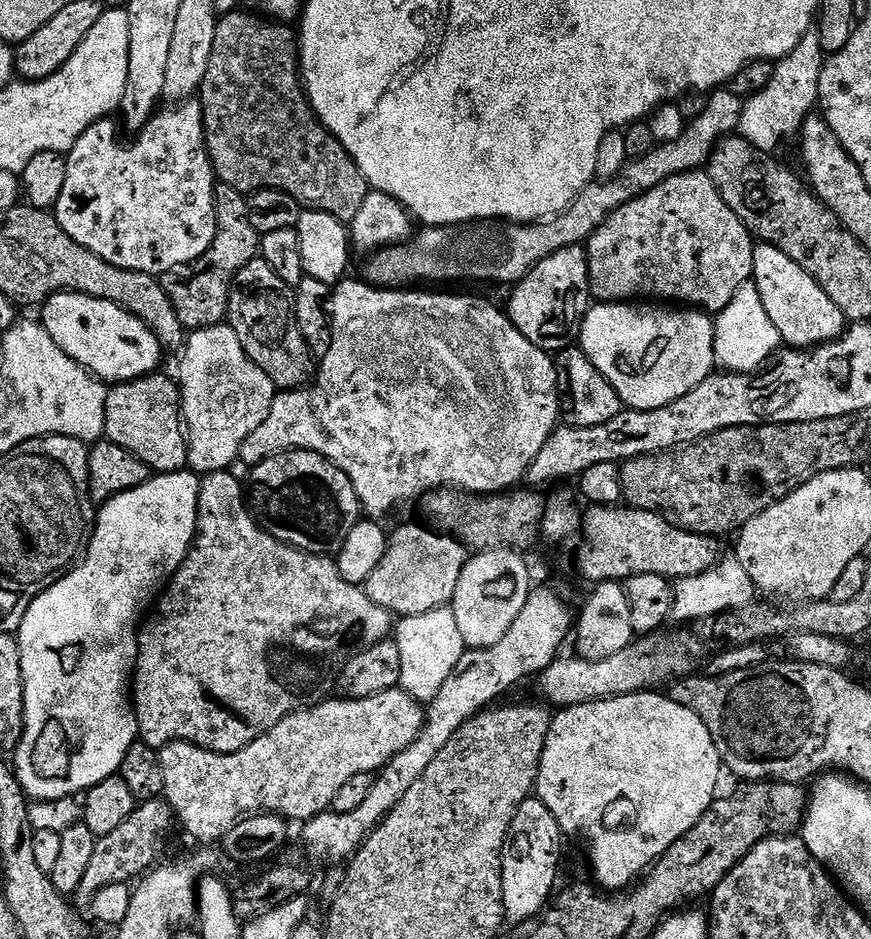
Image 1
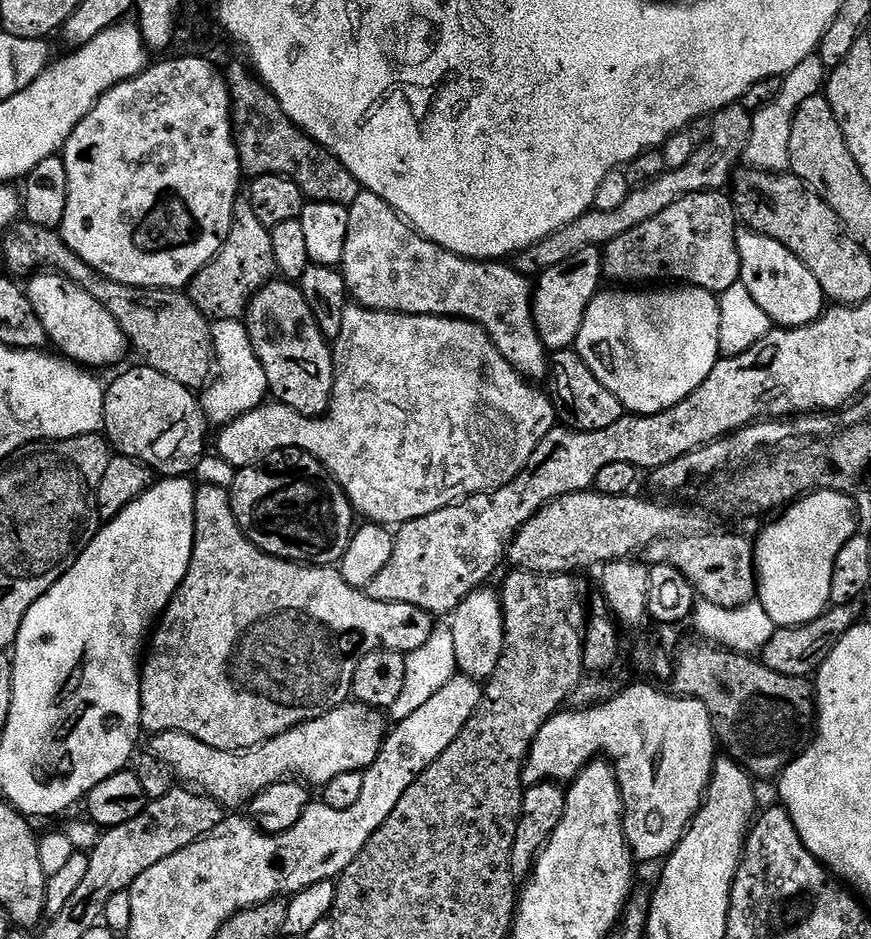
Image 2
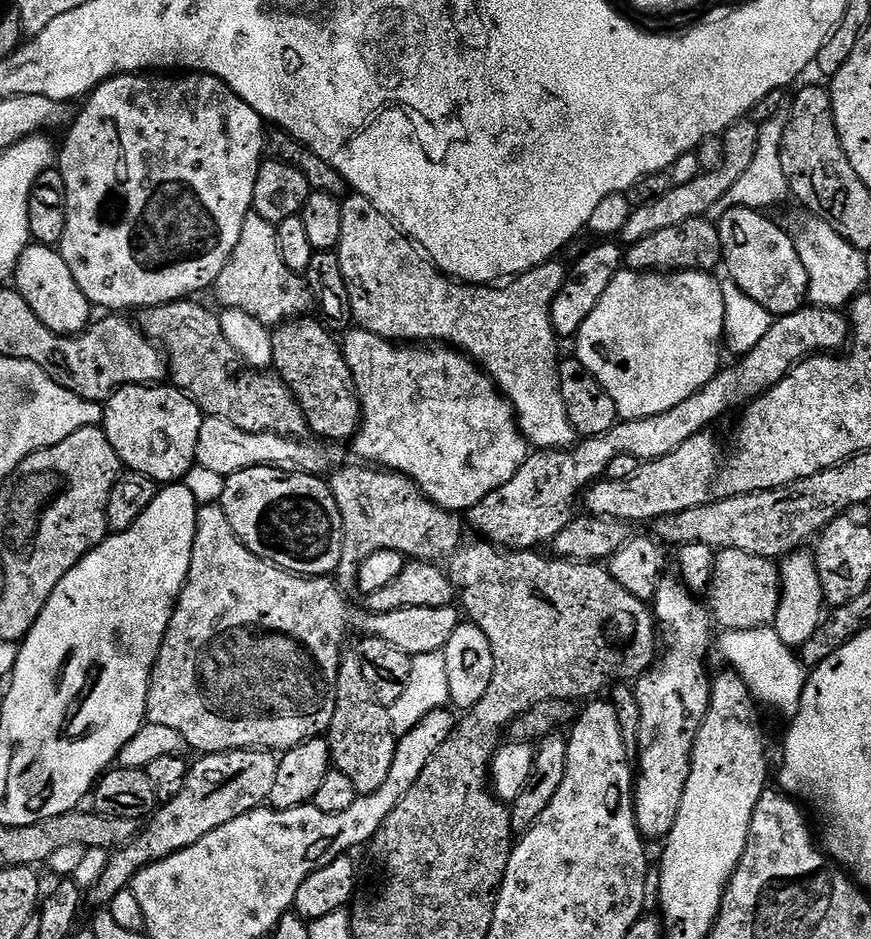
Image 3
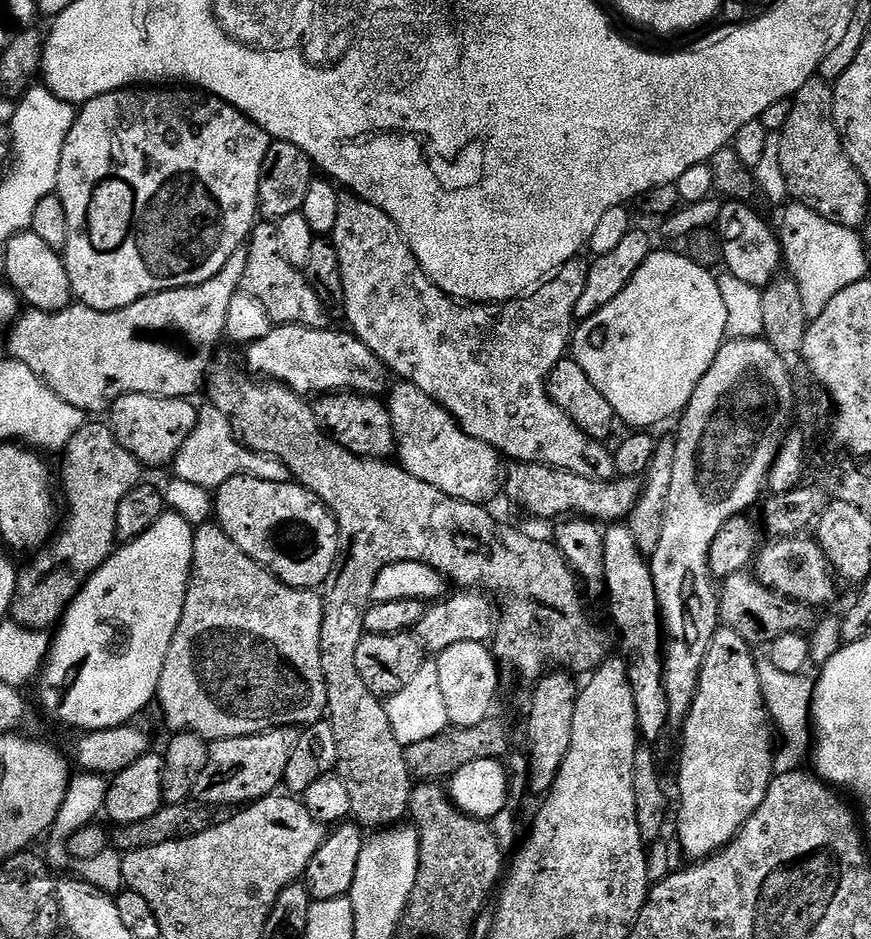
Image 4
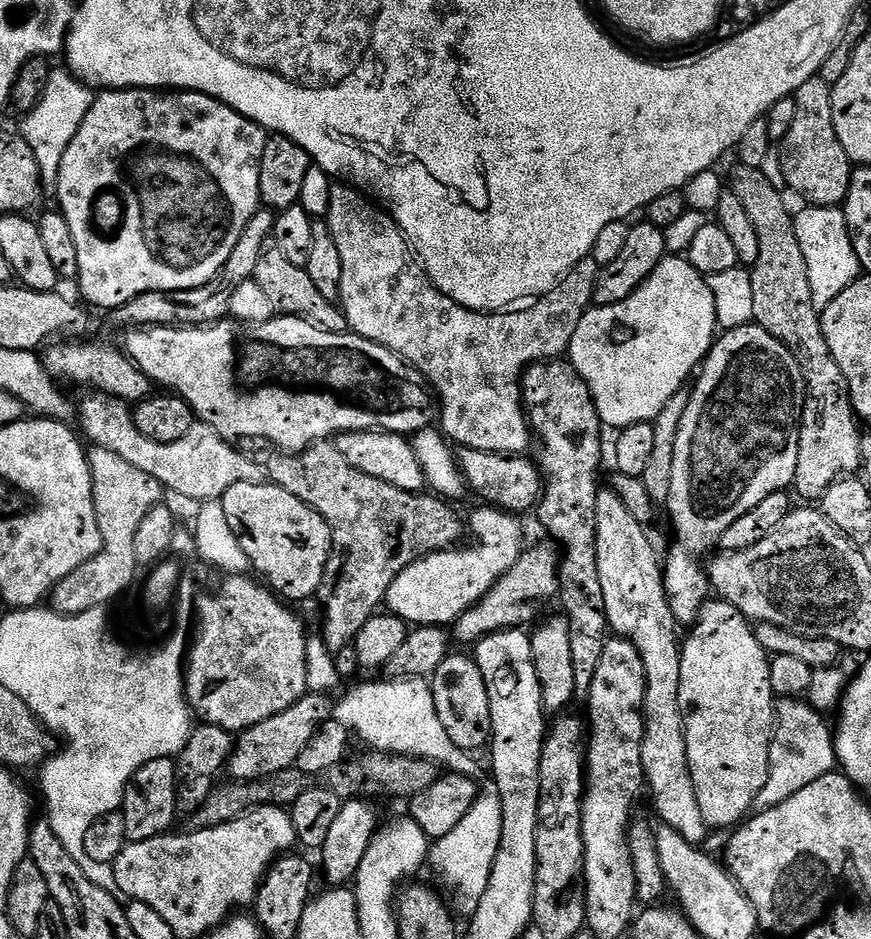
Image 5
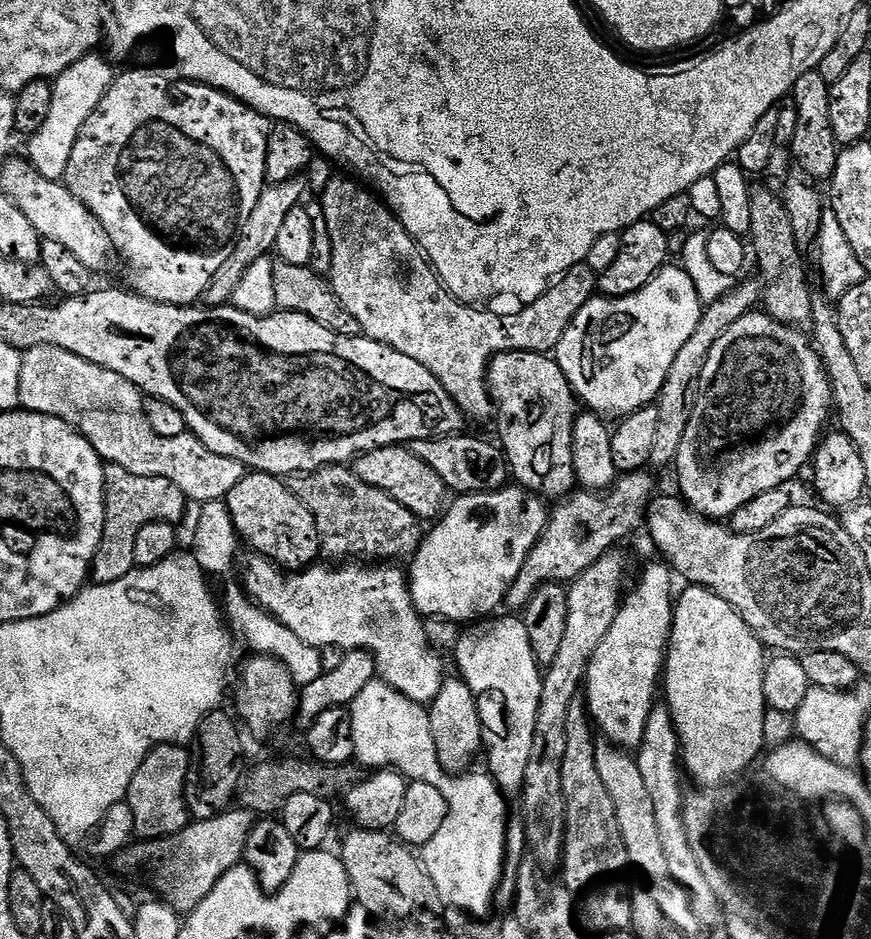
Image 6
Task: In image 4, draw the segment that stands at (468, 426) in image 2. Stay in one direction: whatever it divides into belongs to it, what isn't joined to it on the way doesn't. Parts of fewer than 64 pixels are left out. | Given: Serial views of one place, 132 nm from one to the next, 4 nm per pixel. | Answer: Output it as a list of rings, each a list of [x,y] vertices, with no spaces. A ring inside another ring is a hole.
[[[407,382],[397,385],[387,393],[386,407],[392,415],[400,467],[462,502],[484,504],[495,492],[499,493],[502,488],[500,453],[489,444],[470,438],[441,404],[431,400],[418,386]],[[211,406],[201,407],[196,417],[196,429],[186,438],[182,450],[174,461],[175,475],[181,481],[192,483],[205,490],[215,490],[225,484],[230,478],[238,475],[257,476],[263,480],[277,479],[282,465],[279,460],[266,456],[262,452],[254,452],[244,447],[232,430],[232,423],[222,410]]]

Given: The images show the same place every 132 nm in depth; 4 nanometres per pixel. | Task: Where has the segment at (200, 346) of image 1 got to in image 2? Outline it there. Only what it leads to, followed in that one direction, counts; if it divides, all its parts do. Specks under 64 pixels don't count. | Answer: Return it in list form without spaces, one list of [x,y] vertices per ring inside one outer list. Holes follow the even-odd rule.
[[[240,320],[215,321],[212,324],[212,351],[218,379],[203,389],[202,407],[209,425],[223,426],[261,407],[269,395],[268,383],[266,370],[262,370],[262,362],[258,362],[258,354],[254,354],[254,346],[250,346],[247,323]]]

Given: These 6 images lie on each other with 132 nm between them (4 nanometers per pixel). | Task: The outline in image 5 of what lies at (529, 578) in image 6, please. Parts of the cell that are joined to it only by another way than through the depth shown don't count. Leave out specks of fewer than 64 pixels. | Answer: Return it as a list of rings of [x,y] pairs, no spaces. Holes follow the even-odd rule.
[[[551,543],[548,544],[536,544],[532,549],[529,547],[521,551],[520,561],[506,570],[504,577],[473,608],[456,619],[455,639],[457,636],[462,643],[474,646],[495,632],[505,632],[508,628],[523,629],[537,619],[535,616],[540,612],[539,604],[557,599],[560,590],[560,556],[557,549]]]

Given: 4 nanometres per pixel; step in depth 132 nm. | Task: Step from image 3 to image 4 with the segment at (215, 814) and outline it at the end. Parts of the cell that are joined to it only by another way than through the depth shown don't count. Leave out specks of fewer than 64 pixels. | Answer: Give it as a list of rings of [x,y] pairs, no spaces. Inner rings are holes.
[[[299,727],[275,728],[253,736],[211,741],[206,770],[202,770],[202,774],[196,783],[195,799],[205,806],[215,806],[219,809],[218,807],[224,808],[227,804],[247,806],[264,796],[273,795],[283,785],[286,762],[290,762],[290,754],[294,754],[294,746],[298,746],[300,733],[301,729]]]

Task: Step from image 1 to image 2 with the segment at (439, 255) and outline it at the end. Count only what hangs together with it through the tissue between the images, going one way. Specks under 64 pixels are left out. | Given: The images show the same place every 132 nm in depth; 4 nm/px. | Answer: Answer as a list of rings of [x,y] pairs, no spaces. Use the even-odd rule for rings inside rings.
[[[743,103],[731,104],[729,108],[723,108],[721,112],[715,113],[710,123],[712,123],[712,133],[709,134],[708,141],[705,144],[703,141],[697,147],[690,162],[686,162],[686,166],[666,171],[657,180],[643,184],[641,188],[632,188],[626,202],[622,202],[618,210],[587,212],[582,218],[570,222],[554,235],[548,236],[542,242],[527,248],[525,252],[519,253],[515,257],[514,267],[523,276],[539,277],[540,273],[545,272],[550,266],[558,266],[558,262],[566,262],[566,258],[574,258],[578,250],[600,248],[614,242],[614,238],[626,234],[626,230],[634,230],[634,226],[642,226],[642,222],[654,218],[654,214],[662,214],[666,206],[674,206],[674,202],[690,194],[727,189],[738,165],[744,160],[744,151],[750,142],[752,113],[745,110]]]

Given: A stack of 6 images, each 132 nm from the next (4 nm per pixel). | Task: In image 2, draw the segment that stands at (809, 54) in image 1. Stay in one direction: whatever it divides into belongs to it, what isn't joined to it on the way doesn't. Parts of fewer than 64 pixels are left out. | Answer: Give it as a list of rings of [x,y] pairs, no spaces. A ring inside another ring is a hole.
[[[819,55],[806,57],[794,70],[790,70],[782,82],[782,94],[770,106],[752,113],[750,142],[744,151],[747,167],[756,168],[759,172],[787,173],[790,169],[790,126],[794,126],[794,114],[806,98],[821,95],[826,84],[826,69]]]

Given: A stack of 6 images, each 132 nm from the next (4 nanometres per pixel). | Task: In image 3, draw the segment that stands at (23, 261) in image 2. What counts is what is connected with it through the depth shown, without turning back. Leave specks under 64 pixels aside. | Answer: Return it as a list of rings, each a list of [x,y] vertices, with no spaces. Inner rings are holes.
[[[185,298],[175,300],[172,304],[145,308],[139,313],[140,331],[166,353],[166,368],[170,373],[170,380],[172,376],[171,383],[187,394],[200,407],[205,417],[222,418],[238,426],[238,430],[247,432],[277,432],[280,436],[303,437],[309,431],[308,423],[302,414],[302,406],[294,398],[288,384],[271,371],[249,368],[237,357],[234,346],[226,342],[226,334],[222,334],[219,315],[215,311],[207,312],[202,305],[195,304],[196,302],[195,299]]]

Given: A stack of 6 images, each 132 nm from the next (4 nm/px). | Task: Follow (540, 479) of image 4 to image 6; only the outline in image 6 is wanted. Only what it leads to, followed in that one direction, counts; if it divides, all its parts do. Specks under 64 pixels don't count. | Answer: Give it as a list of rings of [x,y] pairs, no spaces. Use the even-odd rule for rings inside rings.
[[[440,436],[436,440],[413,440],[410,447],[412,453],[442,482],[448,489],[456,494],[471,494],[473,492],[496,492],[499,488],[505,487],[510,480],[510,469],[508,457],[504,455],[504,449],[499,443],[488,440],[479,440],[476,436]]]

